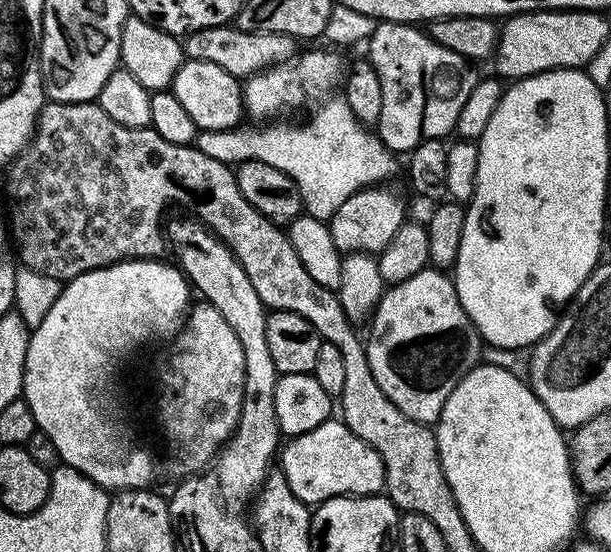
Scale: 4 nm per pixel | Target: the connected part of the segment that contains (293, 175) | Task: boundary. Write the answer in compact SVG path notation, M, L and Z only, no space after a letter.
M329 97L316 110L310 121L298 125L274 123L263 126L264 129L239 127L231 131L200 131L195 146L206 156L228 166L238 165L243 160L273 165L298 185L305 214L327 221L346 197L364 187L387 184L387 179L396 171L397 156L358 122L343 97Z

